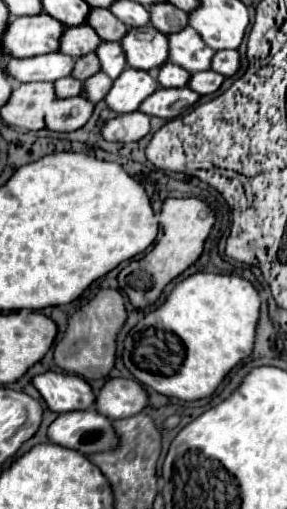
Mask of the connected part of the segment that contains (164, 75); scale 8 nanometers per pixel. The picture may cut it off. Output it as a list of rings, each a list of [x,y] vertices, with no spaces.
[[[165,63],[161,69],[159,69],[159,85],[161,87],[173,87],[173,89],[179,89],[179,87],[185,87],[189,83],[189,73],[185,69],[181,69],[179,65],[173,65],[173,63]]]

